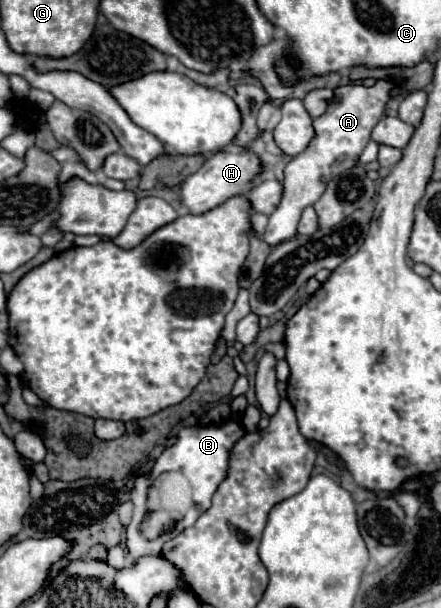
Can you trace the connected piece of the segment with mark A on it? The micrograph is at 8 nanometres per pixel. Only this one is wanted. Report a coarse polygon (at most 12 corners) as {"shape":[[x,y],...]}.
{"shape":[[403,81],[339,85],[313,143],[285,167],[271,247],[297,233],[327,181],[359,163]]}

